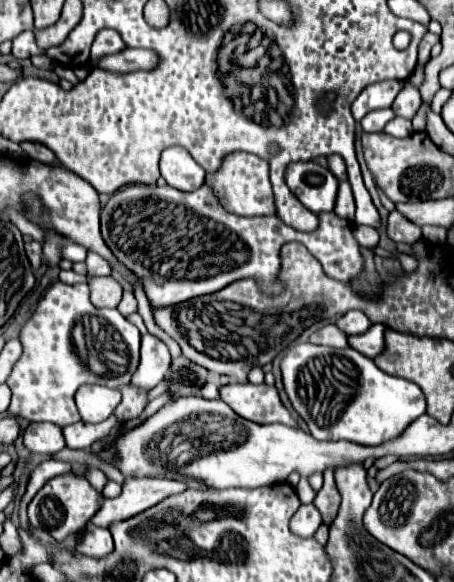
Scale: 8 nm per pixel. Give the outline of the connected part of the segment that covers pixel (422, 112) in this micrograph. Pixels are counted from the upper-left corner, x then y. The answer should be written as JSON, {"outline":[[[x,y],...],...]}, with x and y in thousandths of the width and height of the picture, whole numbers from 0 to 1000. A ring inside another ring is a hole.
{"outline":[[[932,175],[932,179],[927,179],[927,186],[919,189],[914,203],[905,206],[905,210],[910,210],[910,223],[914,223],[914,227],[936,227],[936,216],[941,216],[941,192],[945,192],[945,179],[941,179],[941,175]]]}

